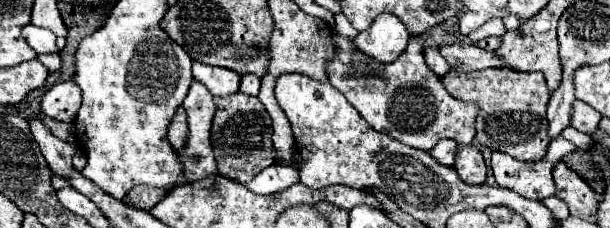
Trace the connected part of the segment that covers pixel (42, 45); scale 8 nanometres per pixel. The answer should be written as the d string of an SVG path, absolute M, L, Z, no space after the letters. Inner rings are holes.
M25 25L23 27L23 37L37 51L37 55L59 53L59 49L55 45L55 35L49 29L41 29L41 27L35 27L35 25Z

